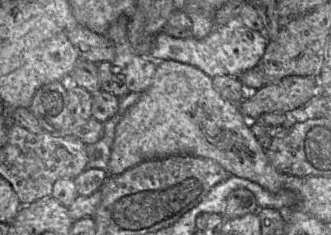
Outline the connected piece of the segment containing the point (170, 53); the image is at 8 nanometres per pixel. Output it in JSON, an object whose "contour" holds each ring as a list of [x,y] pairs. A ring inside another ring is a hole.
{"contour":[[[235,17],[222,26],[215,26],[215,28],[202,39],[196,39],[194,37],[185,39],[175,38],[162,32],[156,36],[154,45],[149,52],[148,57],[157,62],[164,60],[174,60],[189,64],[199,68],[211,78],[222,75],[239,77],[242,73],[252,69],[258,64],[265,53],[268,42],[269,39],[266,37],[266,31],[264,35],[260,31],[252,30],[245,26],[240,17]]]}

